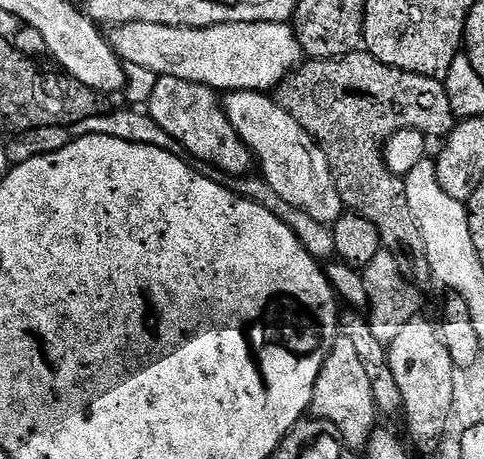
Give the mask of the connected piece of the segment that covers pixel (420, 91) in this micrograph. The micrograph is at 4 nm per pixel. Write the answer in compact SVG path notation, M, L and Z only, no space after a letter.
M354 52L346 54L344 58L306 61L282 80L275 97L288 114L299 120L299 124L327 156L329 167L333 169L333 179L339 188L342 207L365 217L378 229L382 247L395 256L406 278L417 284L428 283L431 278L429 265L423 253L417 225L411 216L411 208L407 208L405 183L385 167L383 147L387 139L400 130L418 130L429 140L449 137L455 119L451 112L451 100L447 100L444 81L385 66L368 52Z

